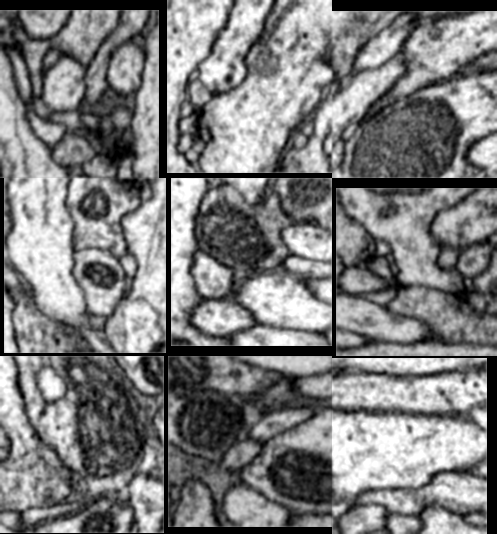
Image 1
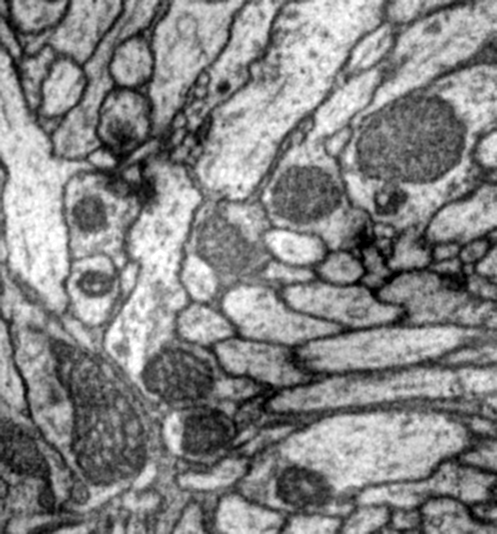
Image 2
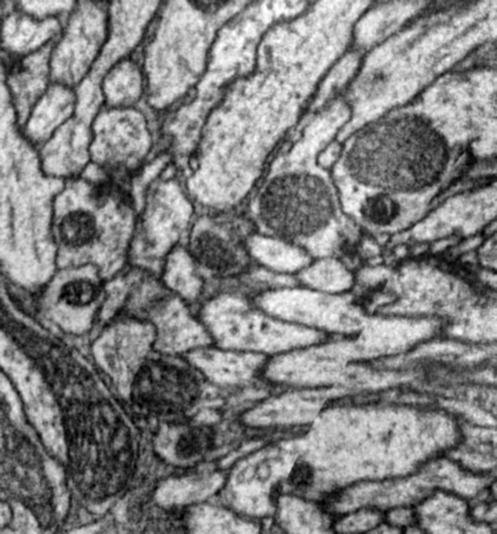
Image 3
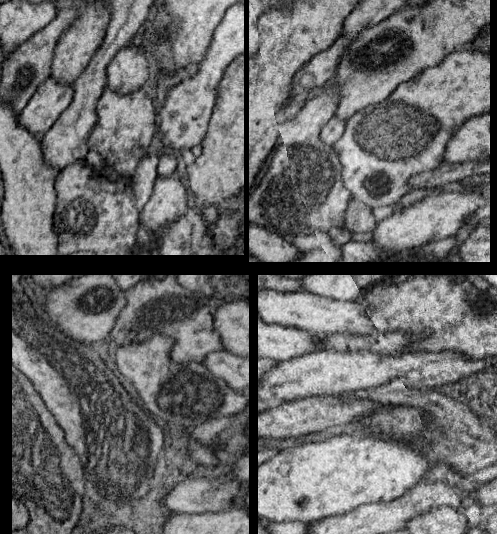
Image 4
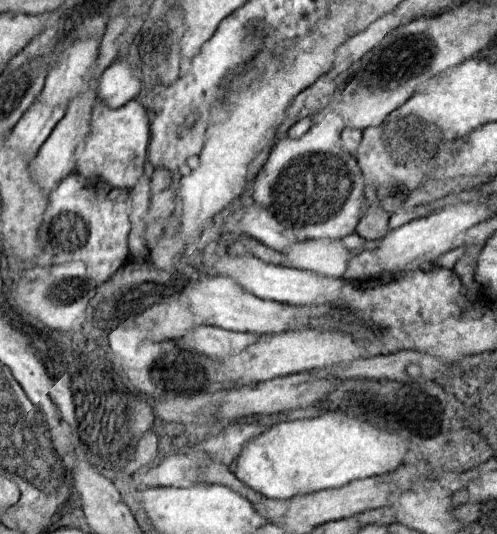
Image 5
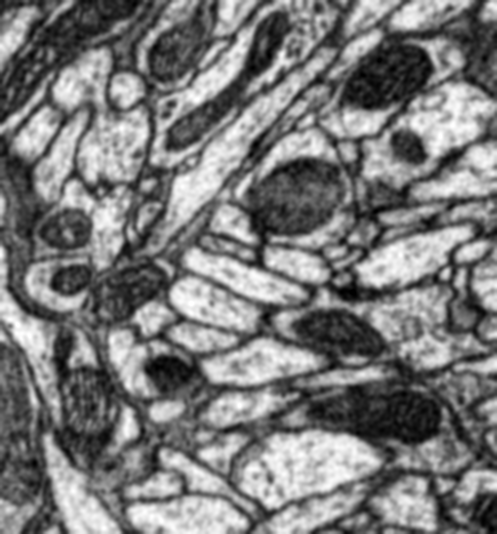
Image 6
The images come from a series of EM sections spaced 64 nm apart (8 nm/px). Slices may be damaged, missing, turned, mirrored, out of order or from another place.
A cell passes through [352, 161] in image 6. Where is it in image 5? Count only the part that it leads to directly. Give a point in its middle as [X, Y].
[351, 140]

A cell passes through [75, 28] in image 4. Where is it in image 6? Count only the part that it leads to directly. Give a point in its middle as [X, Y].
[114, 149]

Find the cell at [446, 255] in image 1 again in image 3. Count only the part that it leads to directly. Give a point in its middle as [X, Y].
[440, 248]

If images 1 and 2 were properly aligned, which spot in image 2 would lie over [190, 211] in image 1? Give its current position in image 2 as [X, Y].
[184, 220]

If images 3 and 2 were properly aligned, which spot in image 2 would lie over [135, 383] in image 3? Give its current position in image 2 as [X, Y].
[147, 371]

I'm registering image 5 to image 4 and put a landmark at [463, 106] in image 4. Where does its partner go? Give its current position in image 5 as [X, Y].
[480, 114]

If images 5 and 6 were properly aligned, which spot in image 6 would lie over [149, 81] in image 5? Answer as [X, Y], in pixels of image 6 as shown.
[161, 88]

